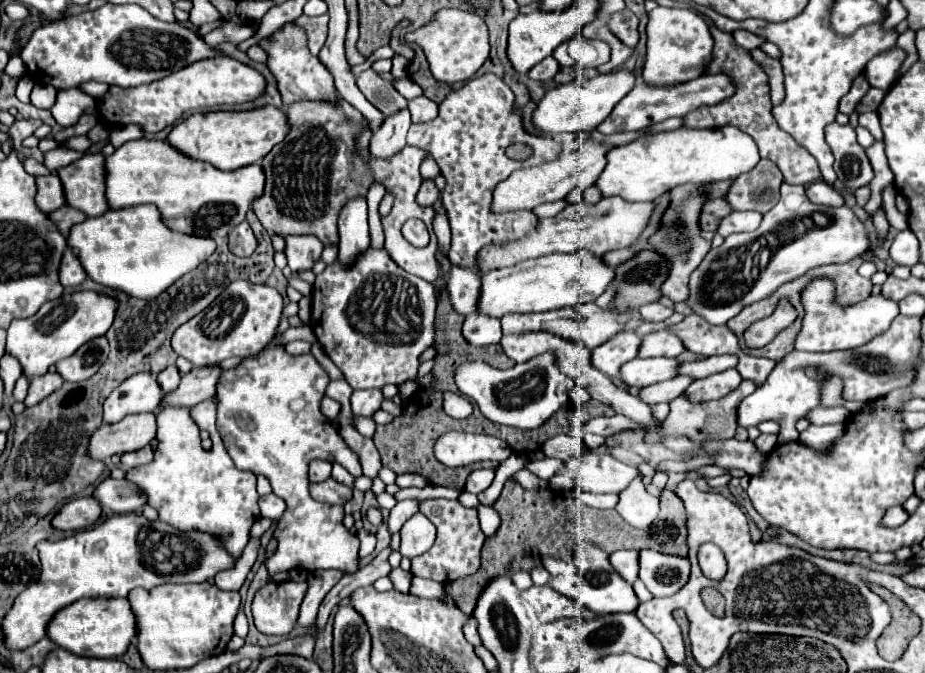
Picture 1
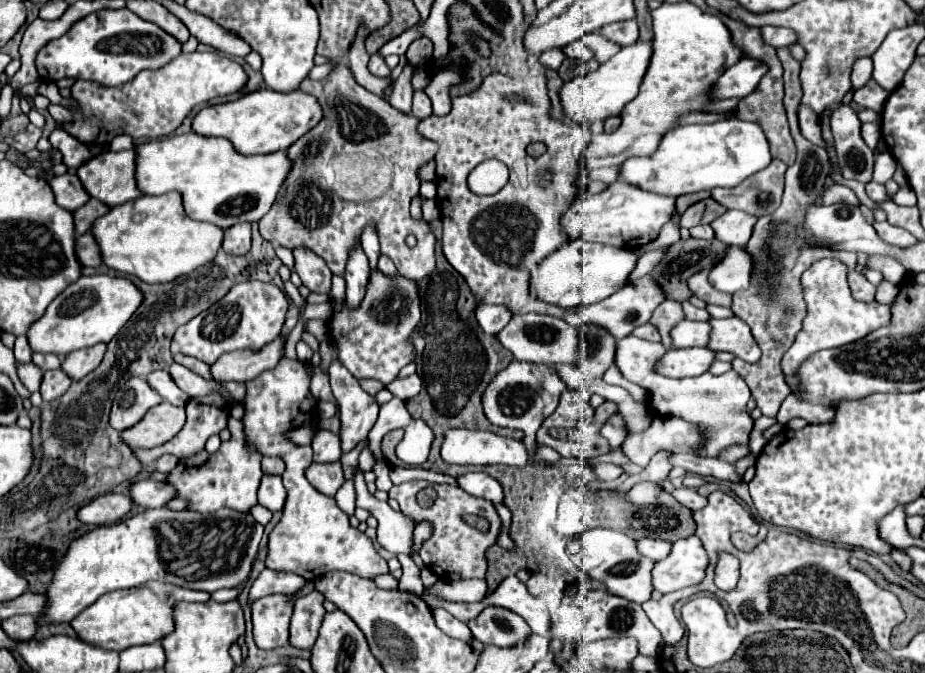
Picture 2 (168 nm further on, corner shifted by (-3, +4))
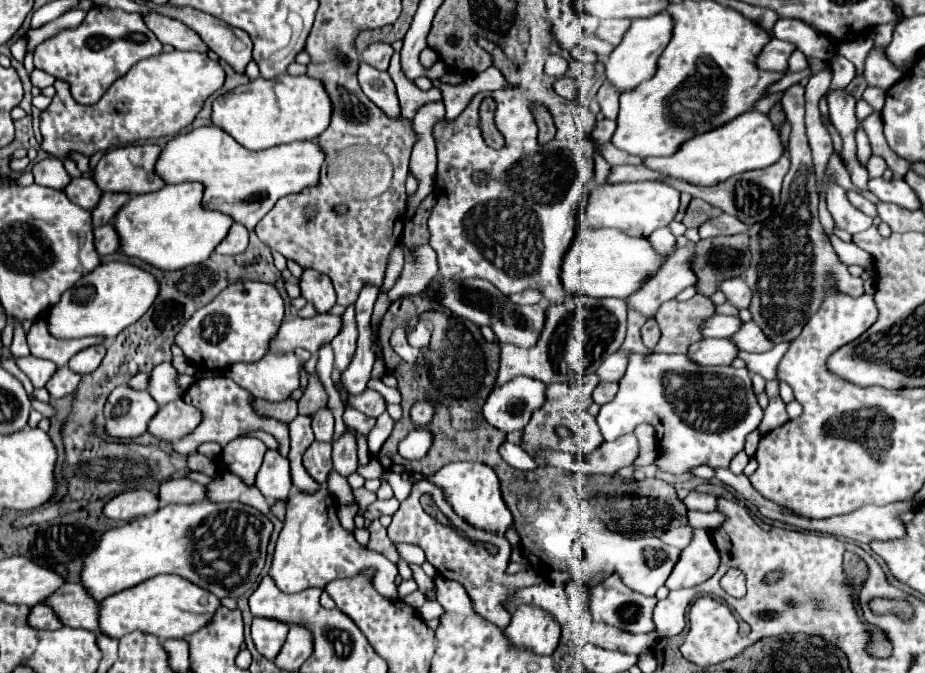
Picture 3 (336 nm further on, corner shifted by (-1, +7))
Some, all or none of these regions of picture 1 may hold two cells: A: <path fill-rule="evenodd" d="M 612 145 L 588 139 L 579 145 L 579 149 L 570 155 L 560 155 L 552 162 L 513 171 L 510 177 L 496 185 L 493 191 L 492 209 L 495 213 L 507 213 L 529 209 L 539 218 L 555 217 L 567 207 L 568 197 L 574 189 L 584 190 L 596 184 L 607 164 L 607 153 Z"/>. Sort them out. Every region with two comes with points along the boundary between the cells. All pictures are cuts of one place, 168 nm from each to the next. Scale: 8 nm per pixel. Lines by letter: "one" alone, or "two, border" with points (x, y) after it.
A: two, border (564, 198), (541, 202), (530, 209)

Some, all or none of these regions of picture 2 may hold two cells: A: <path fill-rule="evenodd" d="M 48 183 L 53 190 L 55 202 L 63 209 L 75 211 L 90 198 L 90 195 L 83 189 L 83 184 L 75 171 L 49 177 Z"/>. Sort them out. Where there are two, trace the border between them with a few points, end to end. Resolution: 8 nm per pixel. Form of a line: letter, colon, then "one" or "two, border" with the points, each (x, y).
A: one

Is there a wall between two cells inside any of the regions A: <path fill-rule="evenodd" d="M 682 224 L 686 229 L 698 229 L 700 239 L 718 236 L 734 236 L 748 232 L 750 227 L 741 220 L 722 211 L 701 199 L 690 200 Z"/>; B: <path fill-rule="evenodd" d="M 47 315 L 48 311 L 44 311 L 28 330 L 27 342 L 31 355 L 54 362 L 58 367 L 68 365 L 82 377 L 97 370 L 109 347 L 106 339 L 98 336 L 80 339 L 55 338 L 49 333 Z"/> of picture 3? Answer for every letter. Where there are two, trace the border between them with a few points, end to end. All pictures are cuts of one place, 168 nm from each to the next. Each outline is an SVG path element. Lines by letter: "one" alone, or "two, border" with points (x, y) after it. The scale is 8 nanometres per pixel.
A: two, border (722, 213), (707, 219), (698, 229)
B: two, border (106, 343), (96, 343), (81, 349), (68, 360), (68, 364)

